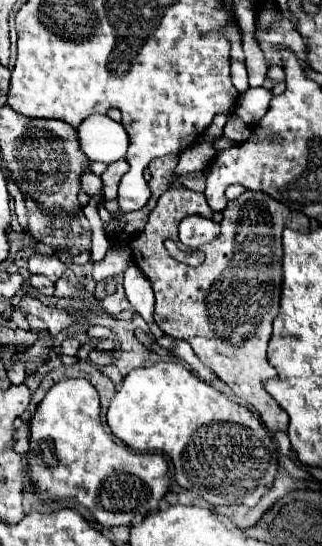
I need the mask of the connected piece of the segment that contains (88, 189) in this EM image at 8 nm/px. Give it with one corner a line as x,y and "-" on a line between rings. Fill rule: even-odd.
87,171
87,175
83,175
83,179
81,179
81,189
83,189
89,197
97,195
99,189
101,189
101,177
97,177
97,175
93,175
91,171

